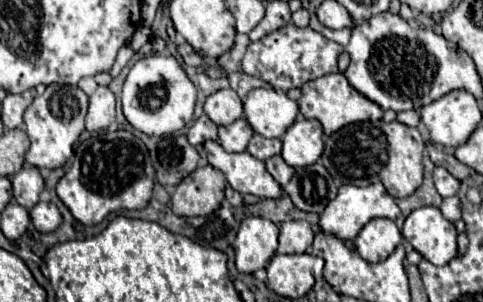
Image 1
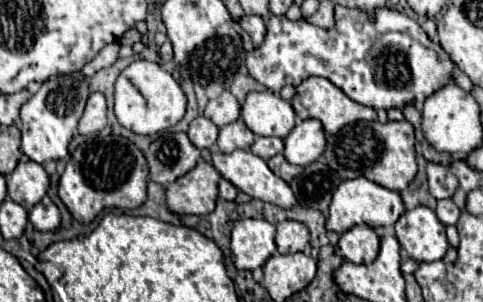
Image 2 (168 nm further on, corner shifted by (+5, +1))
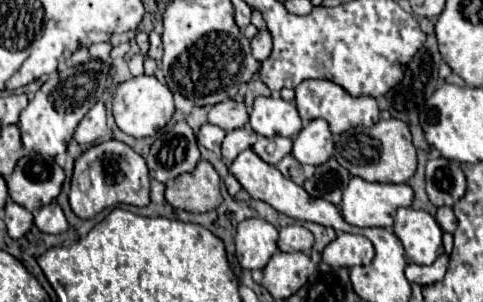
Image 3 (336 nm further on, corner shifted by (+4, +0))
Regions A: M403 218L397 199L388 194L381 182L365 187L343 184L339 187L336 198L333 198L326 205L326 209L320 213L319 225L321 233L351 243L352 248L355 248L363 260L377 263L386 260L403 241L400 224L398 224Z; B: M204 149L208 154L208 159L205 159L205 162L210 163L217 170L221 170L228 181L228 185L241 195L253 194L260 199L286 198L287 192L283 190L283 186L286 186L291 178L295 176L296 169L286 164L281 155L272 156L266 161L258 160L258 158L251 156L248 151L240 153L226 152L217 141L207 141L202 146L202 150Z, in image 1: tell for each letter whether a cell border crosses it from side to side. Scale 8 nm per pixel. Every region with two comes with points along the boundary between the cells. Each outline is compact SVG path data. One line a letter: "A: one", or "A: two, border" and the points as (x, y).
A: two, border (397, 222), (387, 217), (373, 217), (358, 232), (351, 243)
B: two, border (265, 161), (265, 168), (282, 187)

